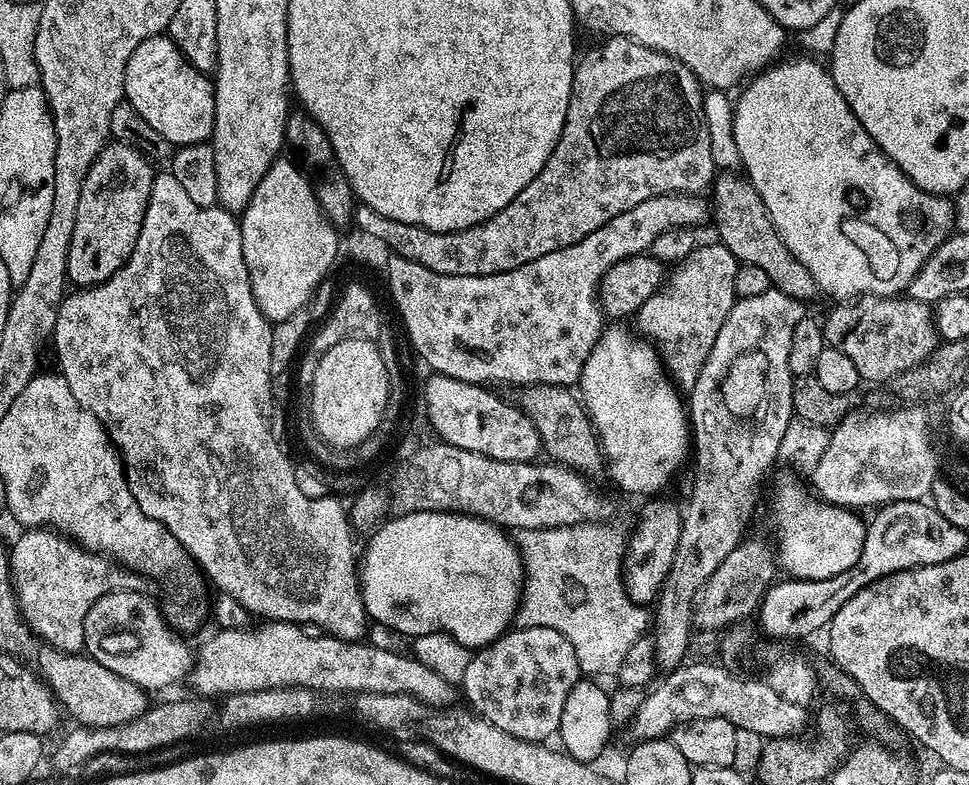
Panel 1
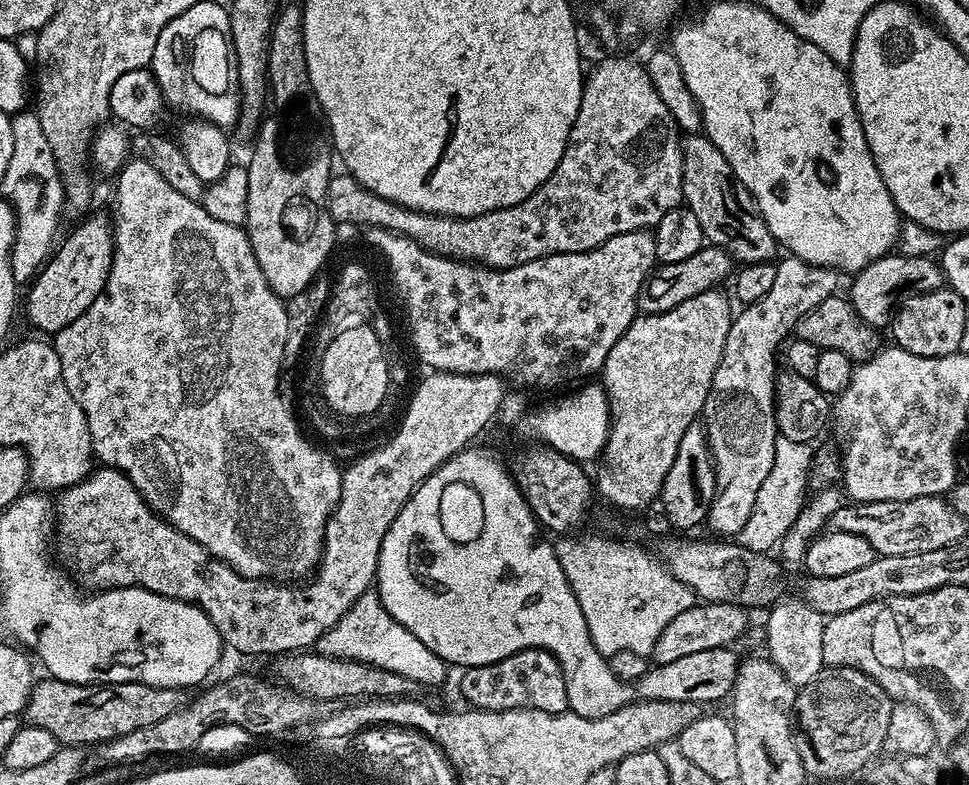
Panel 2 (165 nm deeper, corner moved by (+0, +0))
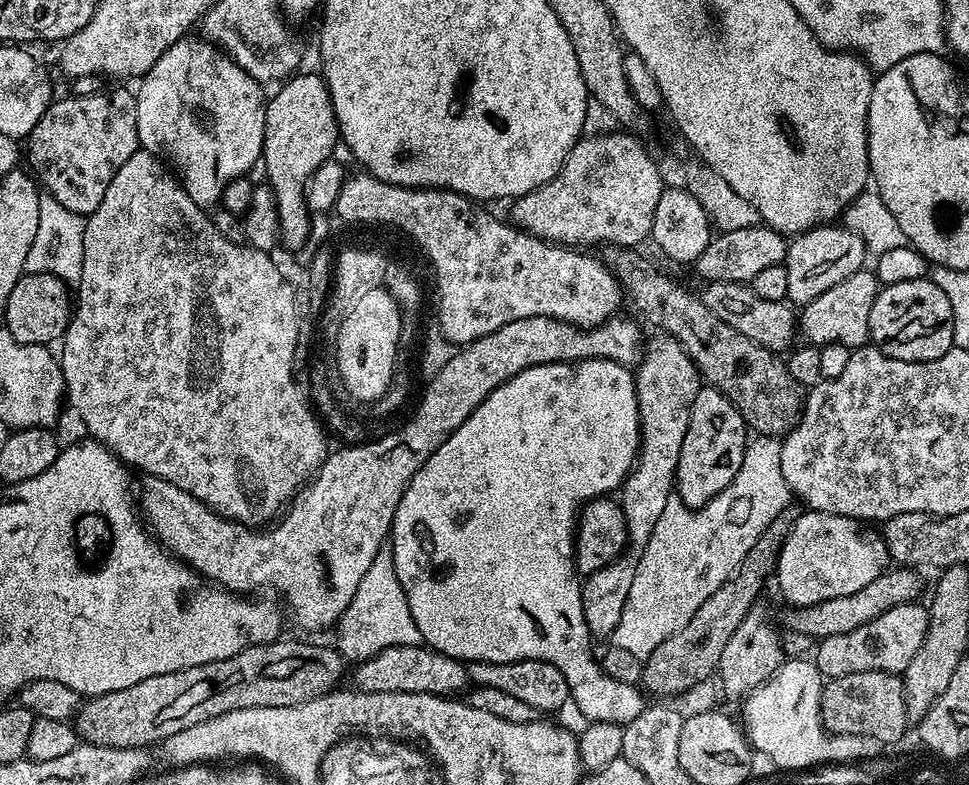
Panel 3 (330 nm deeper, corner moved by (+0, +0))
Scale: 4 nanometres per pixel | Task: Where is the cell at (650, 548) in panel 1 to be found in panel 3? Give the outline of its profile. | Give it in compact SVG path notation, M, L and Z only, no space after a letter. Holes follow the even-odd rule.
M701 387L690 410L690 426L686 426L686 438L682 438L682 450L678 454L675 495L687 508L705 508L738 474L742 458L750 443L750 432L742 414L716 388Z

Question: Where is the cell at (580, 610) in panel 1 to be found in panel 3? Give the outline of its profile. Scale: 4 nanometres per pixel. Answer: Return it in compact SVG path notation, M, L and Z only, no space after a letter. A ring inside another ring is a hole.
M757 435L744 452L742 466L734 482L730 482L730 486L726 486L726 490L722 490L722 494L713 498L705 508L687 508L675 494L668 499L666 510L662 510L662 518L658 518L658 526L654 526L654 534L650 534L650 542L646 542L644 553L640 556L634 583L630 586L630 598L626 598L622 618L618 618L618 626L614 626L610 637L613 645L630 650L641 658L649 656L666 638L690 622L710 594L736 575L759 535L790 504L788 483L786 478L782 478L780 445L781 441L775 436Z

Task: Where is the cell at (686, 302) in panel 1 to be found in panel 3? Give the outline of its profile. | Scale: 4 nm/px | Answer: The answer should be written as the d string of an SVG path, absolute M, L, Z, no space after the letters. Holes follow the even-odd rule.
M656 334L649 344L647 341L634 375L640 415L640 453L618 492L618 503L626 518L628 546L614 562L583 577L580 590L588 633L594 638L611 637L614 626L618 626L618 618L622 618L622 606L626 606L626 598L630 598L630 586L634 583L640 556L646 542L650 542L650 534L654 534L654 526L658 526L658 518L662 518L662 510L666 510L666 502L674 494L682 438L686 438L690 410L702 387L696 363L688 357L684 347L667 334Z

